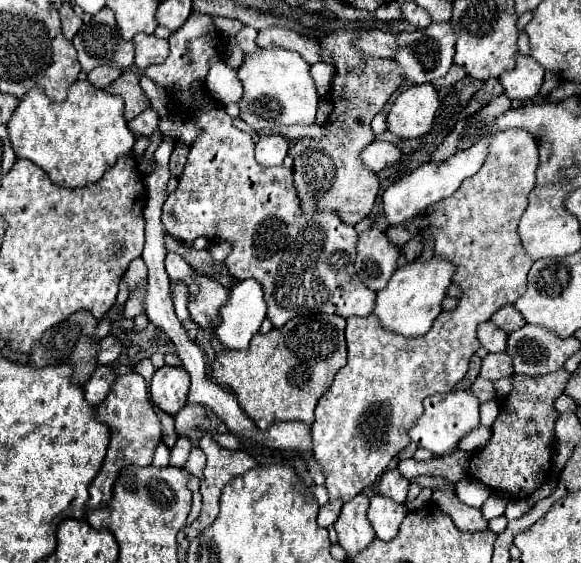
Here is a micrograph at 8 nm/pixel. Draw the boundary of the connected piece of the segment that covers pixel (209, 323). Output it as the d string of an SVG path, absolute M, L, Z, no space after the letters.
M194 275L200 287L200 293L196 297L196 301L188 301L188 311L190 311L190 319L196 321L202 329L216 329L218 321L220 321L220 307L228 303L228 289L222 287L220 283L216 283L214 279L202 277L202 275Z

